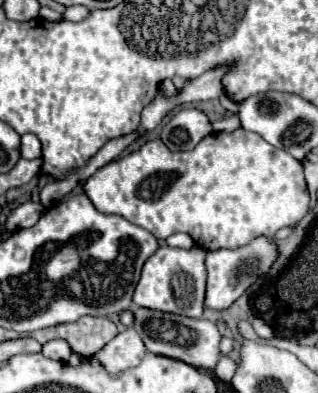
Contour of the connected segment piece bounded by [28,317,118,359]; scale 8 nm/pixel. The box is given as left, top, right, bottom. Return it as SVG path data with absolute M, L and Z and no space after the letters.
M80 317L74 323L46 327L28 335L40 343L48 343L50 339L66 339L72 345L74 353L80 353L88 359L98 349L102 349L116 333L118 329L108 317Z

